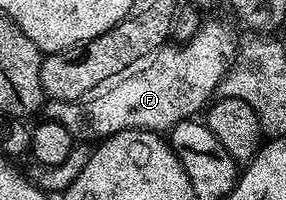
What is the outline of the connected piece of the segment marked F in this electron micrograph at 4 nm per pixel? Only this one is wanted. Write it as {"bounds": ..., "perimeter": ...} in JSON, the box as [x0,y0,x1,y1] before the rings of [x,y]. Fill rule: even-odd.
{"bounds":[44,19,239,142],"perimeter":[[[206,19],[191,39],[166,43],[165,47],[149,57],[144,66],[86,96],[84,100],[49,100],[44,105],[44,115],[67,126],[77,142],[100,142],[123,130],[164,133],[179,122],[194,119],[214,99],[219,82],[228,74],[229,65],[237,55],[238,47],[239,40],[238,37],[233,37],[231,25],[224,24],[221,20]]]}

